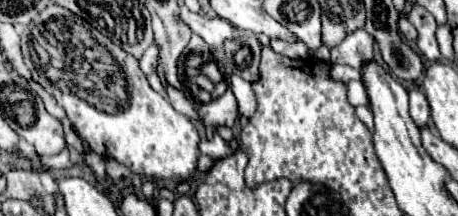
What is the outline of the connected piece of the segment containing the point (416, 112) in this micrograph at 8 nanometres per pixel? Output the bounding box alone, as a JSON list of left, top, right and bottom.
[407,85,429,127]

